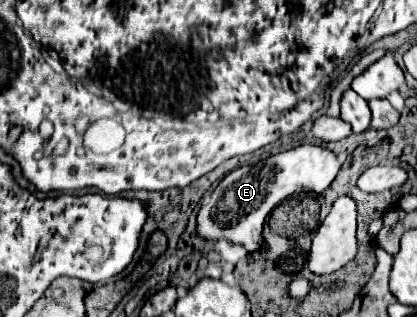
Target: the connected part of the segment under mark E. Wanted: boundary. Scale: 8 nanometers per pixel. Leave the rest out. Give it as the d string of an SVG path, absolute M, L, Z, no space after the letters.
M314 144L274 154L252 166L242 166L226 174L210 194L210 200L202 204L196 216L196 234L208 242L226 240L230 244L240 244L248 254L254 254L262 246L262 228L266 216L294 192L324 192L336 178L338 170L340 162L336 160L336 154Z

